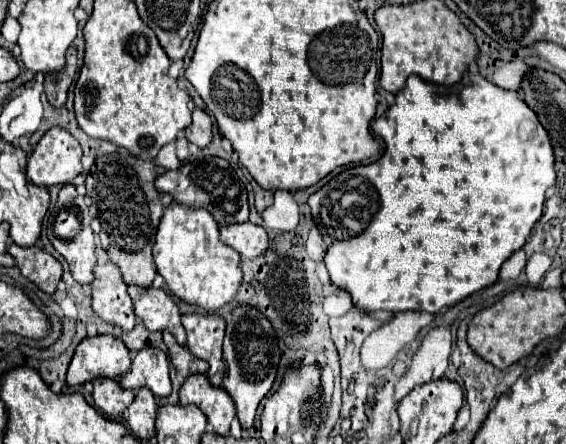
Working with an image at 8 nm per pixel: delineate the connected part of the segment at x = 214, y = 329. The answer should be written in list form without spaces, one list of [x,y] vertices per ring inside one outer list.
[[[184,314],[182,326],[188,334],[186,346],[194,356],[210,364],[206,376],[212,386],[222,386],[224,360],[222,360],[222,340],[224,340],[224,318],[216,314]]]

